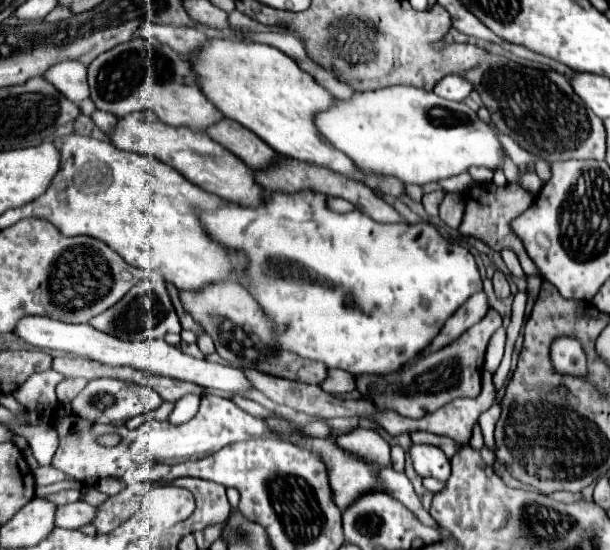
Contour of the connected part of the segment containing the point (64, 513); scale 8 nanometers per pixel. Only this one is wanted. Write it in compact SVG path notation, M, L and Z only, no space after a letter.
M76 501L76 503L68 503L56 509L56 527L66 527L66 529L78 529L82 525L88 525L90 519L94 519L94 507L84 503L84 501Z

